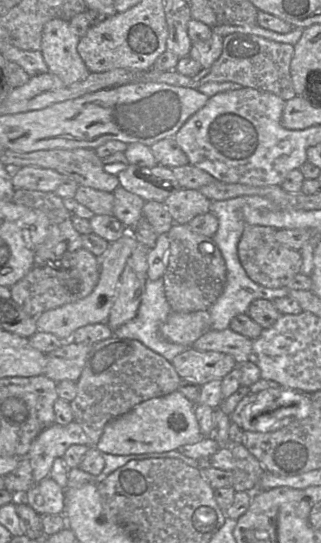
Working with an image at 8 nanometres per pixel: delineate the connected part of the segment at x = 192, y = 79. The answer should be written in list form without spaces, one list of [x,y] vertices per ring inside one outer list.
[[[232,33],[223,38],[219,58],[208,68],[201,69],[194,76],[185,76],[176,70],[156,71],[150,69],[141,73],[136,81],[166,83],[173,86],[197,89],[208,82],[234,82],[242,87],[270,92],[288,101],[296,96],[290,75],[290,63],[294,46],[279,43],[257,35]]]

